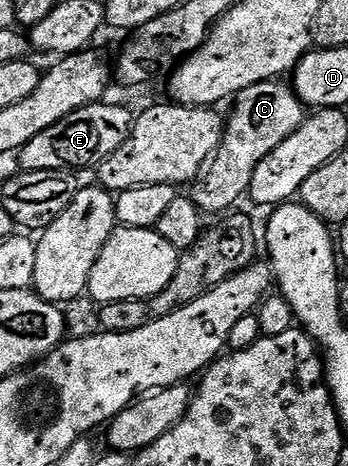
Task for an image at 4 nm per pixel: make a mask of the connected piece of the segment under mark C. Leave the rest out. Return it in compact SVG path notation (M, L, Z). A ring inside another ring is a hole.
M284 81L250 85L250 89L242 89L242 93L235 96L232 105L232 112L227 112L224 134L216 145L216 152L206 160L190 184L190 198L205 216L231 212L235 208L232 206L247 196L254 169L258 169L261 161L274 153L274 149L278 149L290 133L302 126L306 118L305 103Z

